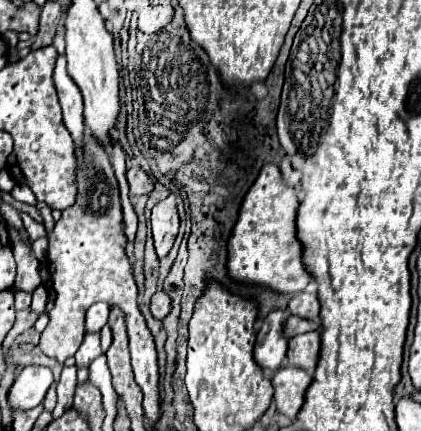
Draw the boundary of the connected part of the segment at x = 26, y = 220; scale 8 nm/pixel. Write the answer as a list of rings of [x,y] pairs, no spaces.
[[[21,212],[21,220],[23,220],[23,226],[25,226],[25,230],[29,232],[29,240],[33,242],[33,240],[37,240],[37,238],[43,238],[45,234],[47,234],[47,230],[45,230],[45,226],[41,226],[39,222],[35,222],[29,214],[25,214],[25,212]]]

